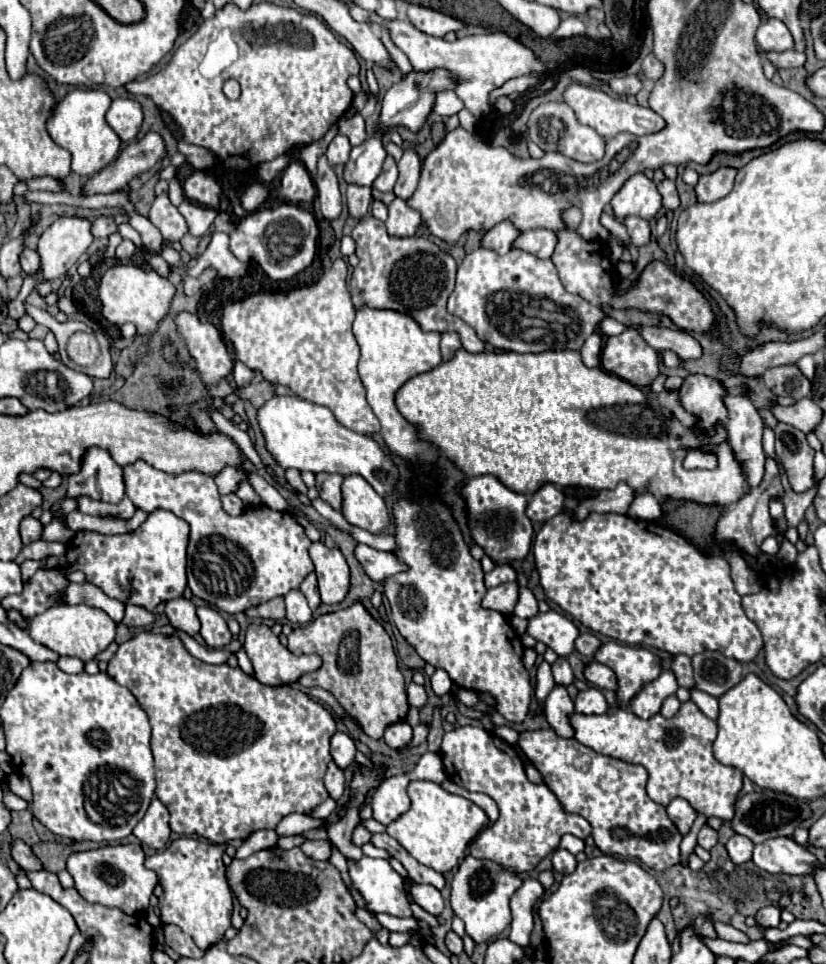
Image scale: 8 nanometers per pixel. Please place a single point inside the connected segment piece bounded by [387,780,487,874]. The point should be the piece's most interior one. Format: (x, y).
(436, 829)

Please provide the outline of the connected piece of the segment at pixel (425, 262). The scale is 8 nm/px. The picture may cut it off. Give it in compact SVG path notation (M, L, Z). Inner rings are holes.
M369 216L361 218L353 228L351 238L357 244L355 254L359 256L359 264L353 270L349 292L355 308L367 304L371 308L391 308L403 314L409 314L419 322L423 330L437 332L457 332L461 336L461 344L467 352L477 354L483 352L485 344L477 338L475 330L461 322L461 318L449 314L445 306L435 306L435 294L451 294L455 286L455 260L441 252L427 238L397 238L391 236L385 228L385 222Z

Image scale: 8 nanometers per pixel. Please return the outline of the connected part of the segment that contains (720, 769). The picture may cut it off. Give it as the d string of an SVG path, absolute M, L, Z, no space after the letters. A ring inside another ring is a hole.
M693 702L681 704L679 714L673 718L657 714L649 720L641 720L631 710L615 706L601 716L573 712L569 722L575 730L575 738L591 750L629 764L645 766L649 772L647 794L657 804L667 806L673 798L685 798L705 818L733 818L733 802L737 802L737 794L743 788L743 774L735 766L719 764L713 756L717 724L709 720Z

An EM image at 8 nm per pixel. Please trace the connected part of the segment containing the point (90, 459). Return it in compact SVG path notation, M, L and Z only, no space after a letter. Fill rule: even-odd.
M89 448L83 456L81 472L69 476L65 498L87 494L93 500L117 504L125 496L123 468L107 450Z

